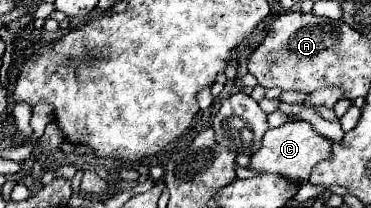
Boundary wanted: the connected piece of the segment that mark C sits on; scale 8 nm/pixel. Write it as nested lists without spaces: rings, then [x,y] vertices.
[[[293,121],[281,127],[269,129],[261,141],[261,147],[251,155],[249,169],[257,173],[277,173],[293,183],[307,183],[311,169],[331,155],[331,141],[315,133],[315,129],[307,121]]]

